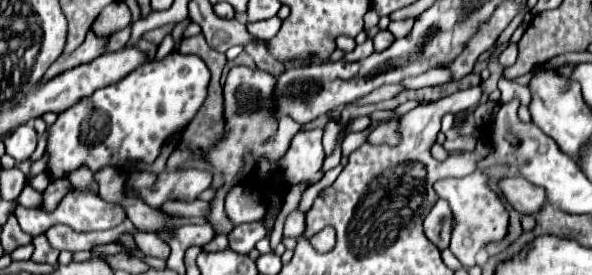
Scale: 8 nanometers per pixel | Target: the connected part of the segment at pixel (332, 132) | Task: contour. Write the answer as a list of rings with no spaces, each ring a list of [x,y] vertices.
[[[330,119],[326,125],[324,125],[324,151],[326,155],[330,155],[334,151],[334,145],[336,145],[336,137],[338,137],[338,123],[334,119]]]

